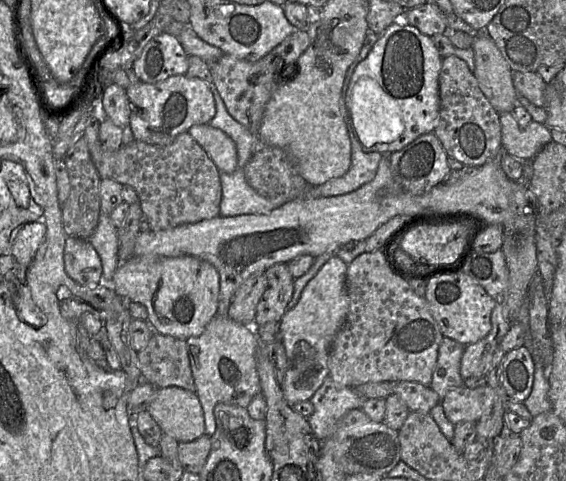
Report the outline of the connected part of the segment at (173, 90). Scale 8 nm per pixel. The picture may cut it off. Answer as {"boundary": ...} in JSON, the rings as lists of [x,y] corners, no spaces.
{"boundary":[[[174,75],[155,84],[138,80],[126,89],[131,103],[130,127],[134,140],[168,145],[196,124],[208,124],[216,114],[214,96],[209,85],[199,79]]]}

